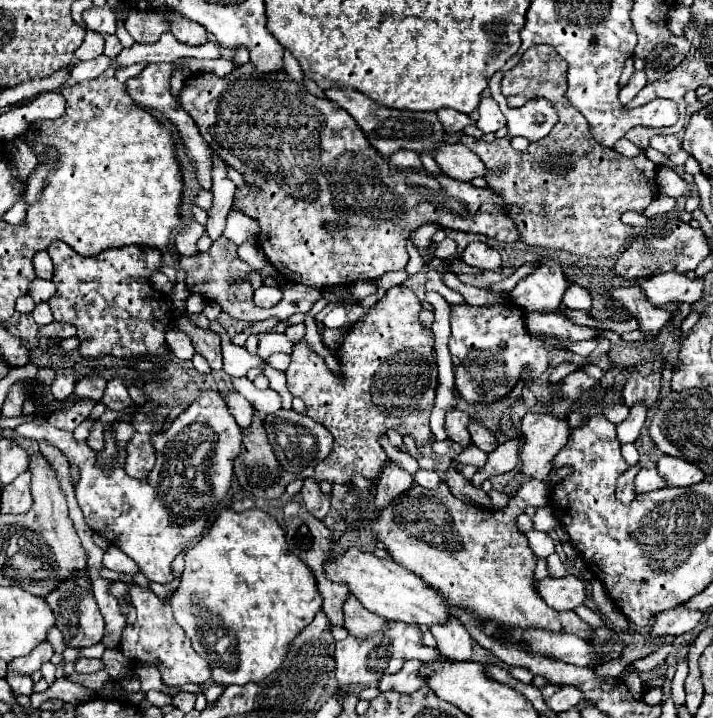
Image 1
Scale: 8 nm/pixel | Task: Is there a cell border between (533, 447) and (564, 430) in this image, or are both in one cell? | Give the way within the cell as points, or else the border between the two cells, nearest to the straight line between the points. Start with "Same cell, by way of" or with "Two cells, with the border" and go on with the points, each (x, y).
Same cell, by way of (551, 443)

